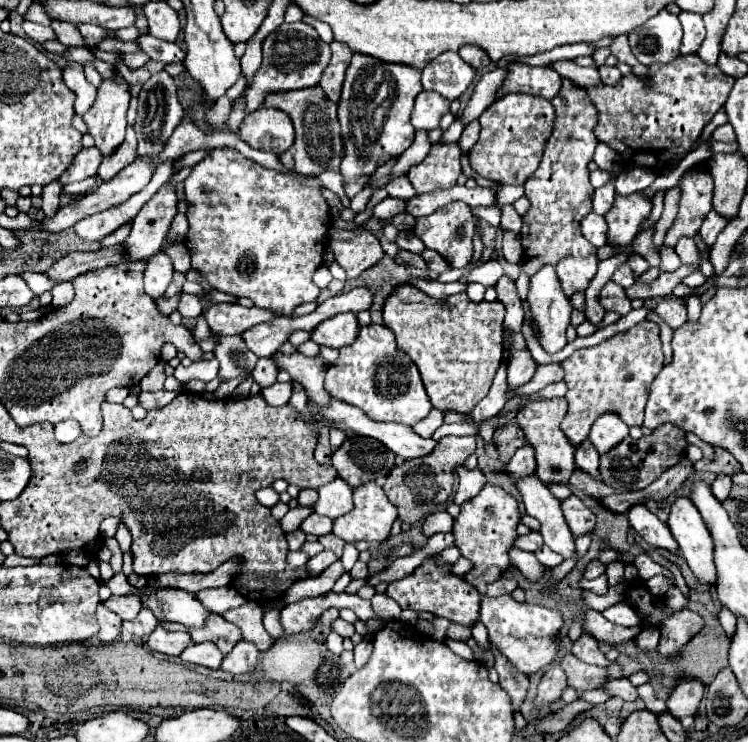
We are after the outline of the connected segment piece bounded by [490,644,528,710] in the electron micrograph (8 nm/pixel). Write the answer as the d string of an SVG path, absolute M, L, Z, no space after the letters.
M490 644L490 652L494 654L494 668L500 674L500 686L510 694L512 708L520 710L522 700L528 690L528 676L516 672L516 668L512 668L512 664L508 664L508 660L504 660L504 656L500 656L500 652L496 652L494 644Z

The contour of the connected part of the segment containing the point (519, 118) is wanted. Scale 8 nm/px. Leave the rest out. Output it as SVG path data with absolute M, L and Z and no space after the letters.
M508 94L490 104L480 116L480 138L470 150L470 164L480 176L500 184L524 184L538 168L544 142L552 132L554 108L548 100L526 94Z

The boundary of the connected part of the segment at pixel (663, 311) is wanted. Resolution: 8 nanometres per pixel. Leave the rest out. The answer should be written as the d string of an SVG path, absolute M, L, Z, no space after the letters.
M664 300L660 302L654 312L672 328L680 328L684 322L686 322L686 306L680 304L680 302L674 302L674 300Z

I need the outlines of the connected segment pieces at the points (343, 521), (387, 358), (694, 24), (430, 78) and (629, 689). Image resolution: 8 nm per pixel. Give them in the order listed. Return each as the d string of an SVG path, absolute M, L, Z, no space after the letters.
M370 480L368 484L354 488L354 508L334 520L332 532L346 542L382 542L388 538L396 518L398 512L386 498L382 486Z
M380 324L360 328L356 340L350 346L340 348L336 364L326 372L326 390L348 404L362 408L368 418L380 422L414 426L432 410L418 368L404 352L398 350L392 330Z
M680 12L678 14L682 28L684 28L684 40L682 40L682 54L696 54L700 44L704 42L704 20L702 16L696 16L696 12Z
M444 52L422 70L422 86L454 100L470 86L474 74L476 72L456 52Z
M612 678L612 680L608 680L608 684L600 686L598 690L608 692L610 696L620 696L624 700L636 700L638 698L636 688L630 684L628 678Z

